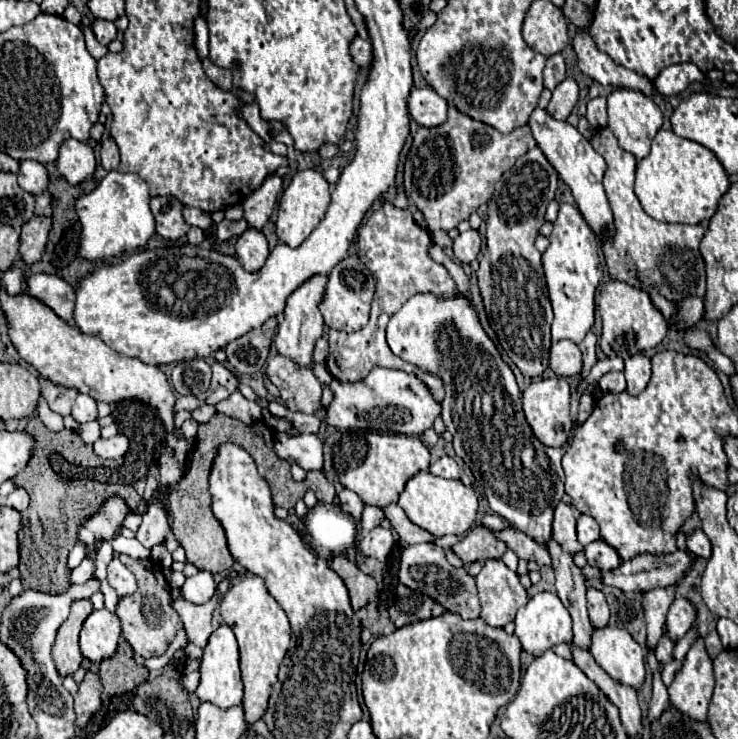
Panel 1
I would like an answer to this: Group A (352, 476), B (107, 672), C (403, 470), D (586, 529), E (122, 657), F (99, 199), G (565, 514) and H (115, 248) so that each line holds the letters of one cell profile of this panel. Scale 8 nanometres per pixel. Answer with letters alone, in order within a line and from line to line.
A C
B E
D
F H
G

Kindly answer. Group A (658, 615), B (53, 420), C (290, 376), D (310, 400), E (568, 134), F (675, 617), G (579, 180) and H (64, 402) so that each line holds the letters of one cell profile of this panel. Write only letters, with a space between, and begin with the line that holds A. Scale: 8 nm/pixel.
A
B
C D
E G
F
H

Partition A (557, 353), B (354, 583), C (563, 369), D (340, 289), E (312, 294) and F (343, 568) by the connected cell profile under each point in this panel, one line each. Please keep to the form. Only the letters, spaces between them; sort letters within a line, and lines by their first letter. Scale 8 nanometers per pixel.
A C
B F
D
E

